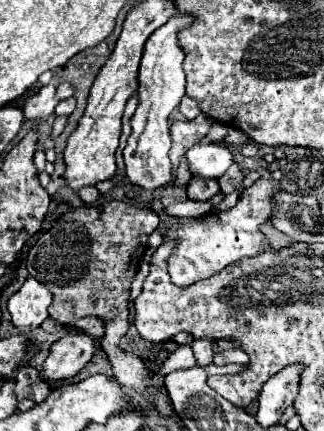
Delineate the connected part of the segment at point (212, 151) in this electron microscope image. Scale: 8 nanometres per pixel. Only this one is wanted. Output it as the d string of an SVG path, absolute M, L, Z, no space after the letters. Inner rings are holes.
M198 144L186 152L192 176L220 178L232 164L232 154L224 144Z

